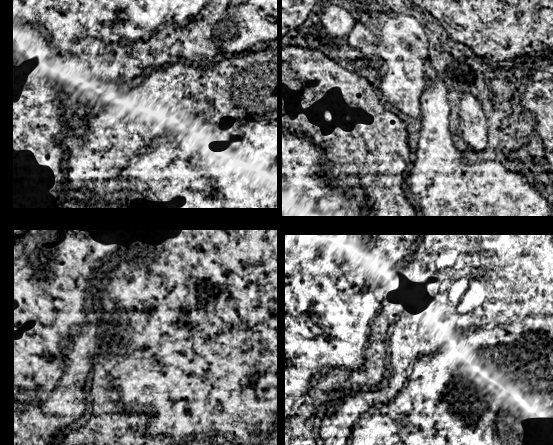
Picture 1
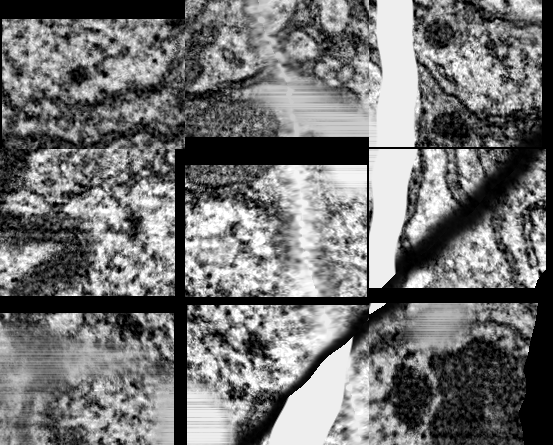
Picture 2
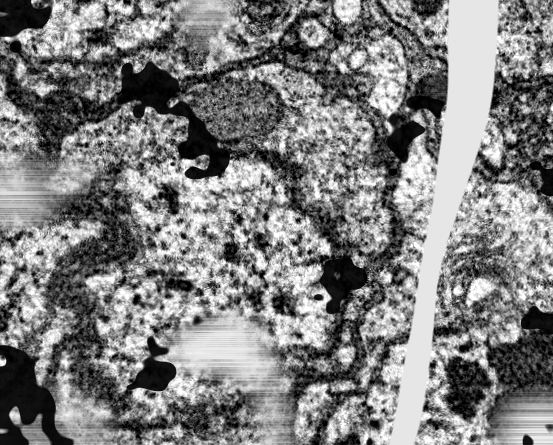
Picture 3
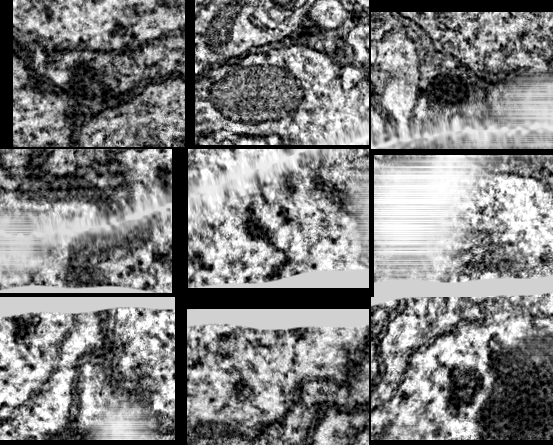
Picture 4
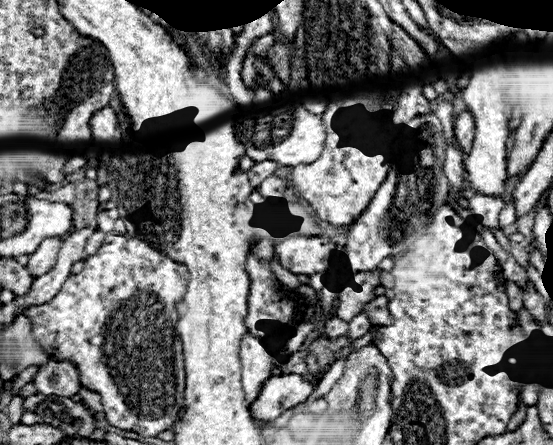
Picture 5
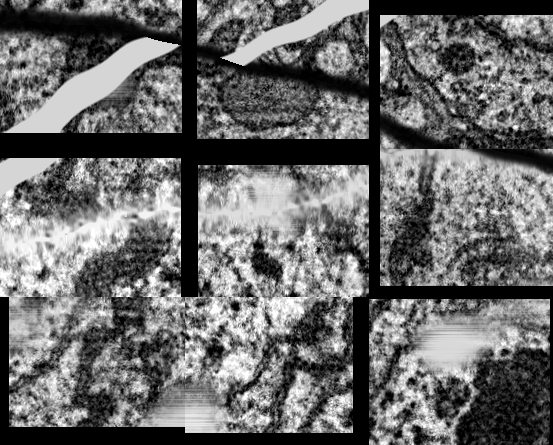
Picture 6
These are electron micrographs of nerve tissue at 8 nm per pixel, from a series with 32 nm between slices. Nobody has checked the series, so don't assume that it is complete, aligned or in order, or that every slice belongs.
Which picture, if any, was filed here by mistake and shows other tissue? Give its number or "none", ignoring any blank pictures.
5

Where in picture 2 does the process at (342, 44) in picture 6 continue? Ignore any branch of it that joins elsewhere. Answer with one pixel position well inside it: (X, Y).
(303, 47)

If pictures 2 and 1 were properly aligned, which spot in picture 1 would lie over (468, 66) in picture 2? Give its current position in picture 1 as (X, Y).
(479, 15)

